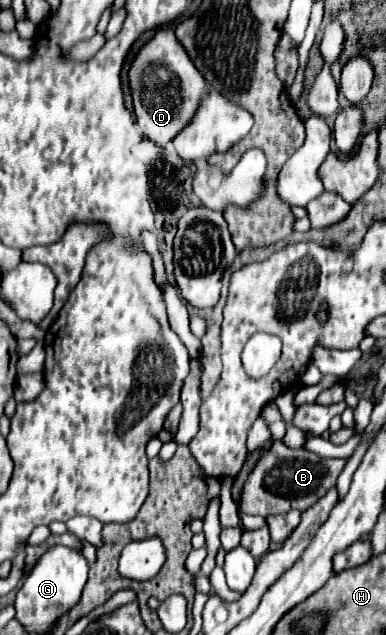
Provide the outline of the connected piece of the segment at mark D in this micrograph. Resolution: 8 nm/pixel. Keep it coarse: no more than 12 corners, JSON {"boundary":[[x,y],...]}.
{"boundary":[[171,29],[129,69],[137,125],[157,145],[209,91]]}

